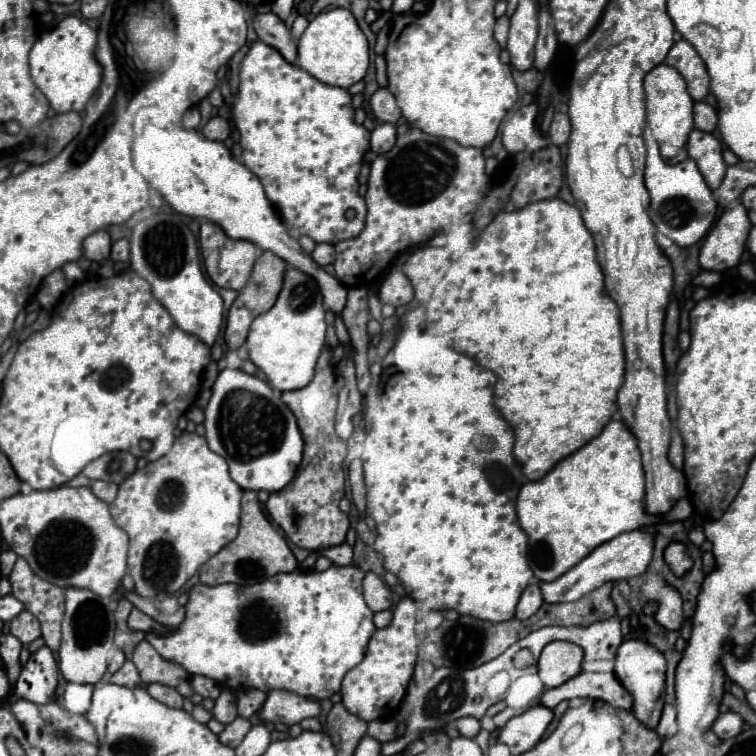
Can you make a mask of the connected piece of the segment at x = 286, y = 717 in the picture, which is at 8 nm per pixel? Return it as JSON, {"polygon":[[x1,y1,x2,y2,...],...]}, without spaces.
{"polygon":[[272,689,268,691,258,717,262,723,284,723,284,725,294,725,300,723,306,717,316,717,320,713,318,701,300,697,290,691,280,691]]}

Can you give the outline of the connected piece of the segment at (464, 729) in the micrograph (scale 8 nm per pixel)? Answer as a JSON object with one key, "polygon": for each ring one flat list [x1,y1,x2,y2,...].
{"polygon":[[462,717,456,721,456,729,460,731,462,737,474,737,480,731,480,725,478,725,478,719,474,717]]}

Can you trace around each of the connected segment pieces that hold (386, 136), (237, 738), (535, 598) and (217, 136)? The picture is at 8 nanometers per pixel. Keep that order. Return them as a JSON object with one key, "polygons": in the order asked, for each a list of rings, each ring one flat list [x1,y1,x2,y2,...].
{"polygons":[[[380,123,374,131,372,131,372,137,370,137,370,149,376,153,376,155,382,155,386,151,392,149,396,141,396,125,392,123]],[[236,717,230,725,224,727,224,731,218,735,220,743,228,745,228,747,238,747,240,741,246,737,246,733,250,731,252,723,248,719,242,719,242,717]],[[530,583,530,585,524,589,524,593,522,593,520,601,518,601,516,617,518,617,518,619,528,619,528,617,532,617,532,615,540,609,542,603,544,603,544,599,542,599,542,593,540,593,538,583]],[[212,117,204,129,202,129,202,135,210,141,224,141,228,135,230,135,230,127,228,127,228,121,222,119,222,117]]]}

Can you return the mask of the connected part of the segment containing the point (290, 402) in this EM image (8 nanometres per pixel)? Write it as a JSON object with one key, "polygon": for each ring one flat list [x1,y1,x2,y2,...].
{"polygon":[[324,349,324,353,318,359,318,365,316,365,314,379,302,389,282,393,282,401,292,409,292,413,298,419,298,427,300,427,302,437,304,437,304,459,306,459,306,463,300,465,294,481,290,481,290,485,286,485,286,489,280,489,278,493,272,493,270,499,266,501,266,511,276,521,276,525,286,533,286,537,294,545,298,545,302,549,308,549,308,551,314,551,314,549,320,551,320,549,328,549,328,547,334,547,334,545,342,545,346,541,346,531,350,527,348,515,338,509,338,503,344,497,342,461,346,457,346,445,334,433,334,415,336,415,338,395,336,395,336,385,334,385,334,373,332,373,332,367,328,363,330,357,332,357,332,353,328,349]]}

